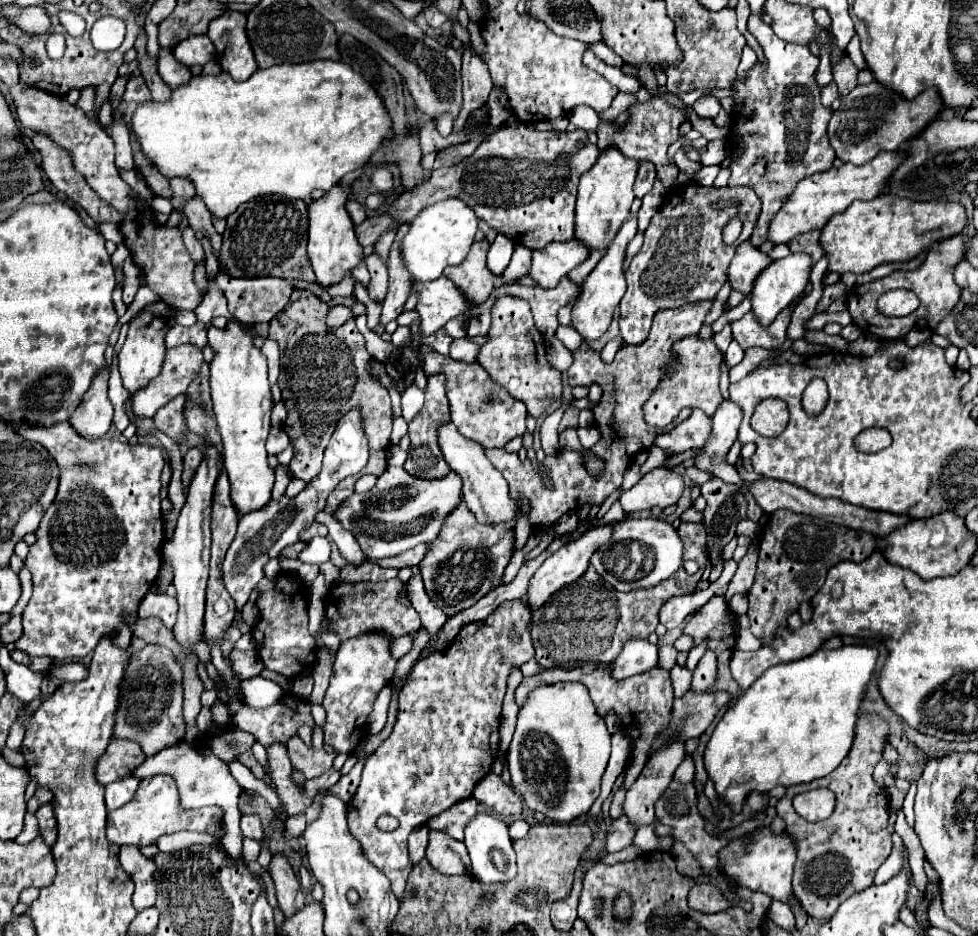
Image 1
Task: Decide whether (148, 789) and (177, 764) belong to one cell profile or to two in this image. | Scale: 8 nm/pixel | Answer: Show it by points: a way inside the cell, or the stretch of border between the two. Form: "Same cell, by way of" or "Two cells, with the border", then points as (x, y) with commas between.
Two cells, with the border (140, 781), (156, 775), (169, 775), (175, 781), (180, 794), (180, 805), (184, 809), (219, 807), (220, 811), (223, 811), (224, 821)

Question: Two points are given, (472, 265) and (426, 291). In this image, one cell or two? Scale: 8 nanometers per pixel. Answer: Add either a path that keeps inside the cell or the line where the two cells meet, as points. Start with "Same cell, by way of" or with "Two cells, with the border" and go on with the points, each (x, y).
Two cells, with the border (443, 275), (459, 288), (462, 295), (468, 300), (468, 303), (471, 303), (473, 306)

